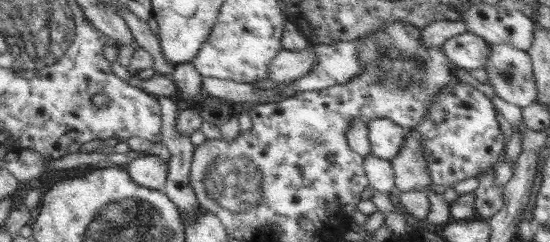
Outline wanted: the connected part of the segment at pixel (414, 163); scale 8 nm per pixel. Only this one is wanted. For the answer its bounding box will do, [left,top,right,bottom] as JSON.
[392,136,433,192]

